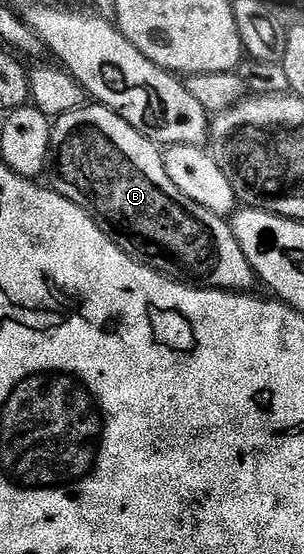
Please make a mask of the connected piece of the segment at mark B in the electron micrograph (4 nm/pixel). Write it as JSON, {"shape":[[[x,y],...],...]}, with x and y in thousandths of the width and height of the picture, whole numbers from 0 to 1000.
{"shape":[[[299,184],[270,195],[240,199],[227,206],[178,211],[168,226],[161,318],[164,310],[164,338],[197,347],[214,357],[227,357],[227,365],[266,372],[266,379],[289,383],[306,394],[306,401],[319,401],[326,413],[388,448],[411,451],[411,458],[434,462],[454,477],[490,480],[510,491],[523,491],[536,498],[559,498],[569,505],[625,509],[661,520],[727,520],[740,527],[826,527],[836,522],[836,513],[845,513],[839,489],[819,480],[819,473],[806,466],[806,458],[766,422],[757,403],[737,392],[674,379],[674,372],[648,372],[648,365],[635,365],[635,357],[618,357],[612,350],[595,350],[595,343],[582,343],[579,332],[556,323],[556,314],[543,314],[543,292],[536,291],[536,274],[526,262],[503,258],[490,249],[477,249],[451,235],[438,235],[438,227],[424,227],[424,220],[411,220],[411,213],[385,208],[368,195],[349,195],[339,188]]]}

